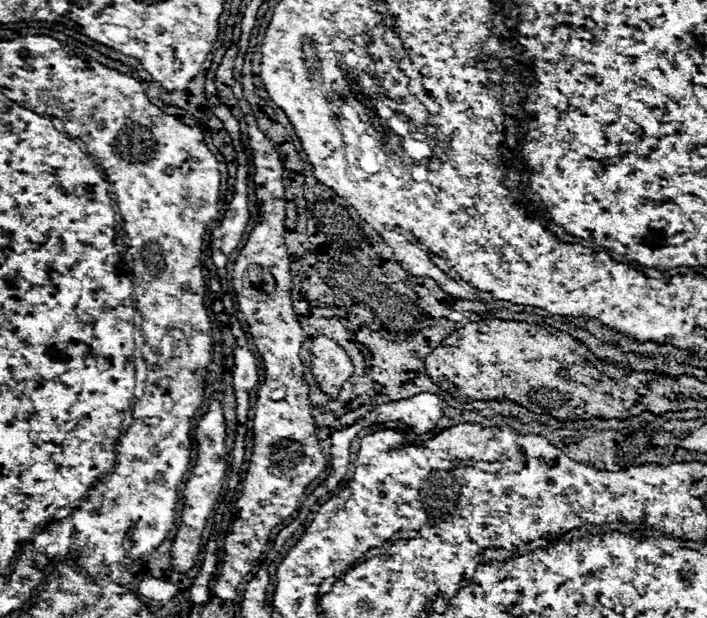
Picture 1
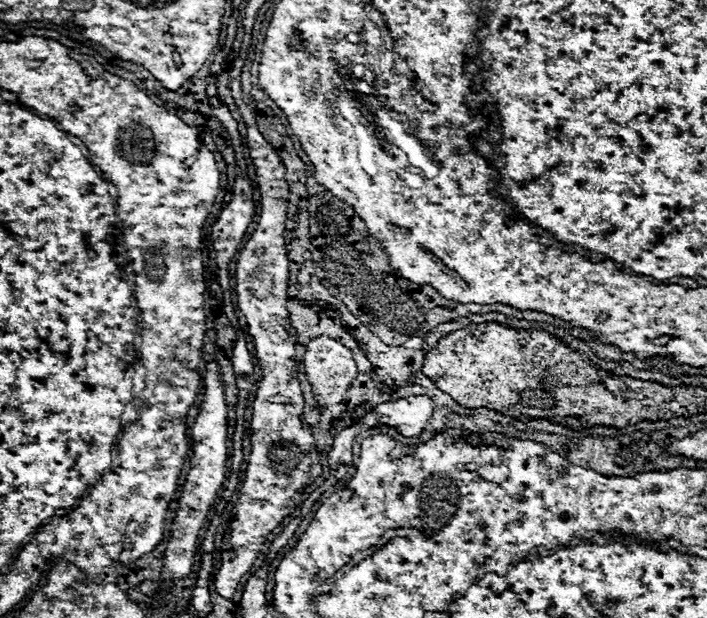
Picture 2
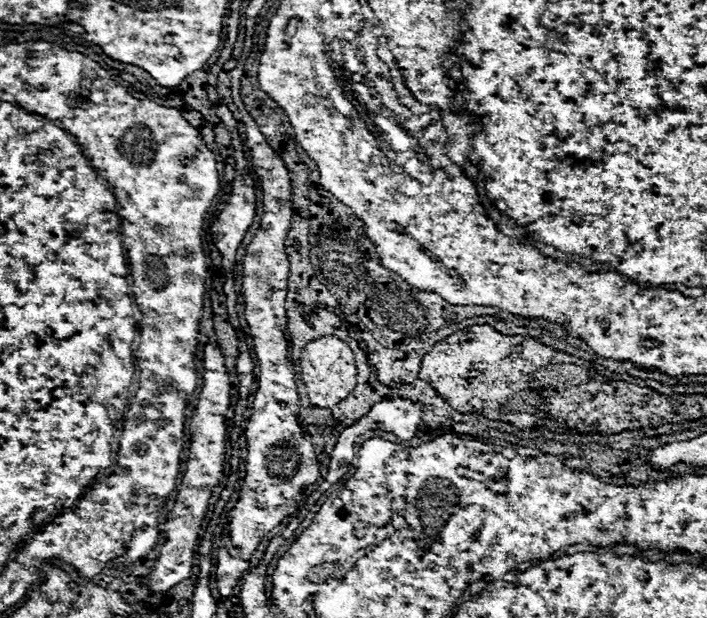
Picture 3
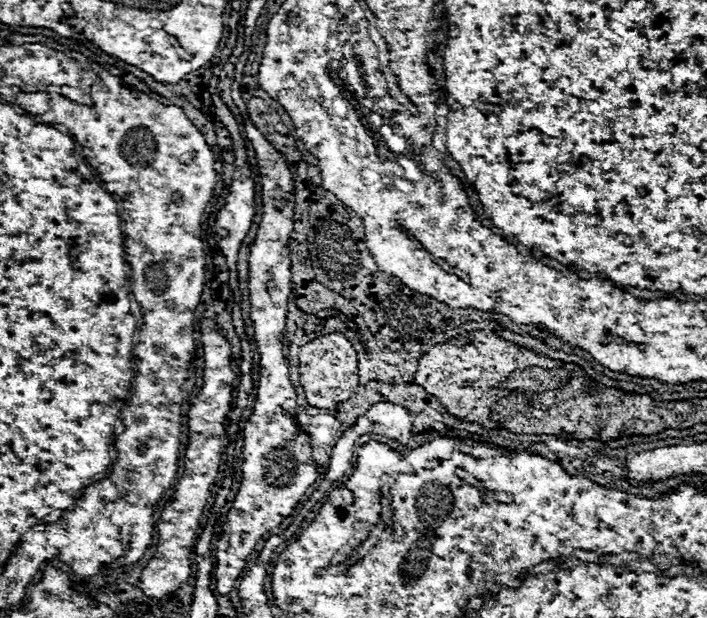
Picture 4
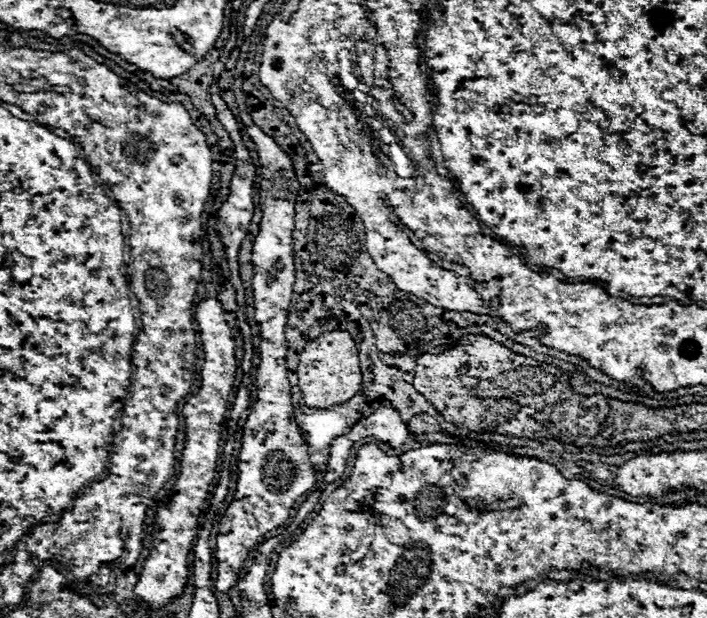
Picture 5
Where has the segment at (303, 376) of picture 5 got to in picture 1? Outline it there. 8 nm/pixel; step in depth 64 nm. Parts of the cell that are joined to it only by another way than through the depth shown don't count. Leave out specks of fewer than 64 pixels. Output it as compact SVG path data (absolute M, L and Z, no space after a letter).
M316 336L310 348L310 372L324 394L336 398L342 384L354 374L348 352L328 336Z

